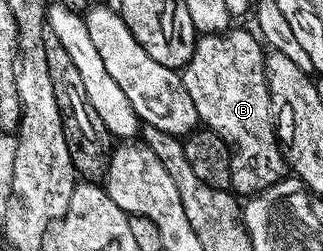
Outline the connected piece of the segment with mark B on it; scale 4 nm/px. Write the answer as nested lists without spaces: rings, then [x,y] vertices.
[[[233,26],[224,32],[198,35],[193,53],[180,73],[182,85],[194,103],[200,123],[208,131],[222,136],[228,144],[231,188],[234,193],[242,192],[242,197],[245,198],[263,191],[287,176],[285,153],[277,138],[273,100],[269,96],[269,83],[265,73],[267,52],[262,41],[253,32],[252,34],[245,28]]]

